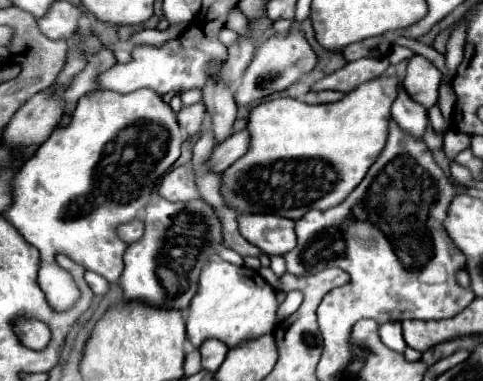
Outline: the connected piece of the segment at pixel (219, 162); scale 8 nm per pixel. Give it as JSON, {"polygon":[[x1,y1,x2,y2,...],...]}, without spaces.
{"polygon":[[238,131,230,139,226,139,222,145,216,145,212,157,210,157,210,167,218,173,226,171,234,161,238,161,246,151,250,149,250,133]]}

